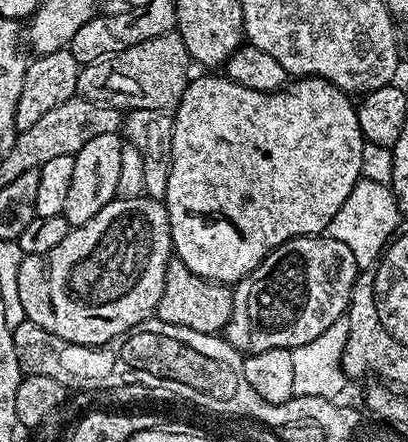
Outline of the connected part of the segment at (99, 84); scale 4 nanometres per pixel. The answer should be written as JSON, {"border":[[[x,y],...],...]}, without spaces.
{"border":[[[179,32],[154,36],[154,40],[142,40],[142,44],[134,44],[134,48],[126,48],[126,52],[112,54],[83,67],[78,76],[78,94],[104,106],[115,106],[121,112],[142,108],[172,112],[188,87],[188,66],[188,49]]]}

